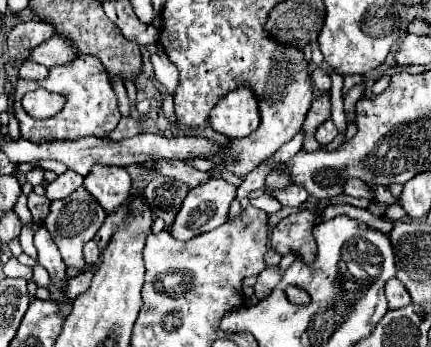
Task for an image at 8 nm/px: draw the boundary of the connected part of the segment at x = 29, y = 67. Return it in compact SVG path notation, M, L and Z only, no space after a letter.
M27 61L21 65L19 69L19 79L27 79L27 81L37 81L37 79L45 79L47 77L47 67L37 65L33 61Z

